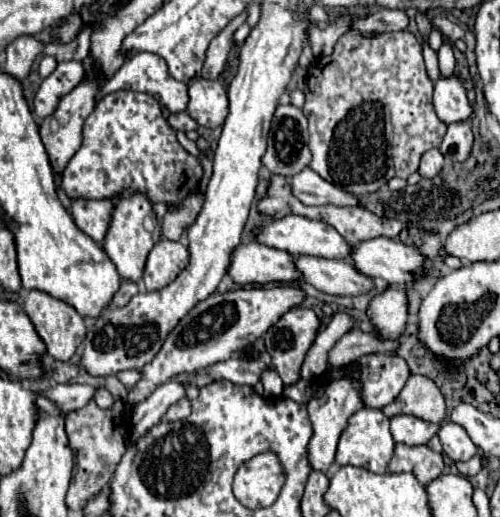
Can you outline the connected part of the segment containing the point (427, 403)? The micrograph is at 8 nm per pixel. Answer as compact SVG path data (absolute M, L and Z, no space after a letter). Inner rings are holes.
M411 375L399 397L389 403L383 413L389 419L395 415L413 415L431 423L441 423L445 417L445 399L431 379L423 375Z

